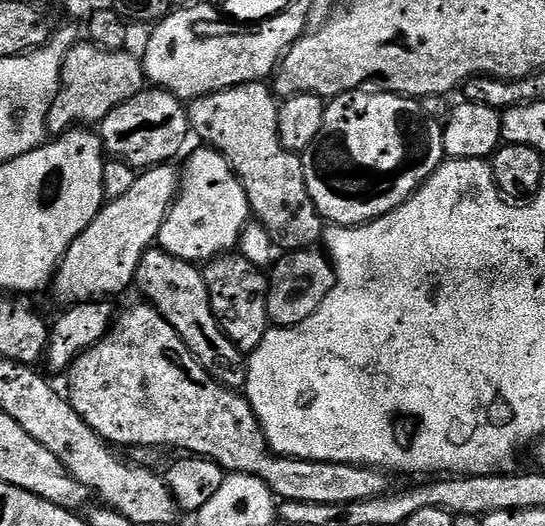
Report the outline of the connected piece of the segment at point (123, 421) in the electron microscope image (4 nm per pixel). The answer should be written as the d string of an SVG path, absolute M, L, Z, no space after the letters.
M150 304L131 306L111 323L107 335L79 355L69 367L65 397L103 441L119 446L172 446L175 452L208 458L235 476L252 474L271 489L276 499L305 504L347 504L379 498L388 493L388 475L373 466L340 462L310 462L284 458L271 449L263 436L257 416L242 393L218 382L208 367L202 366L177 336L175 329Z

